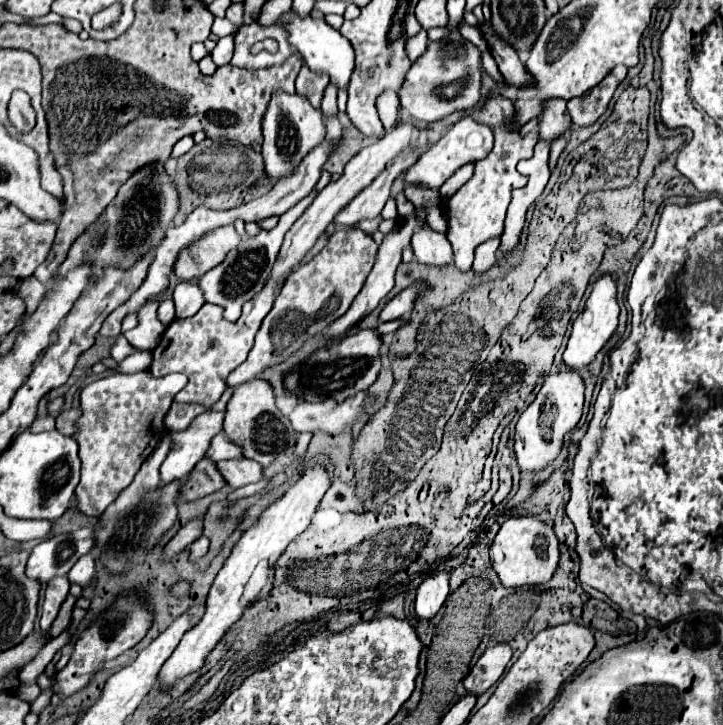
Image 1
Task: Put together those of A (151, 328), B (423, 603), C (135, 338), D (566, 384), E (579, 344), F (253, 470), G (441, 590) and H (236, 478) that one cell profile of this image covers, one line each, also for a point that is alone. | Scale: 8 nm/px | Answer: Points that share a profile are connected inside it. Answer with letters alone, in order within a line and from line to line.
A C
B G
D
E
F H

